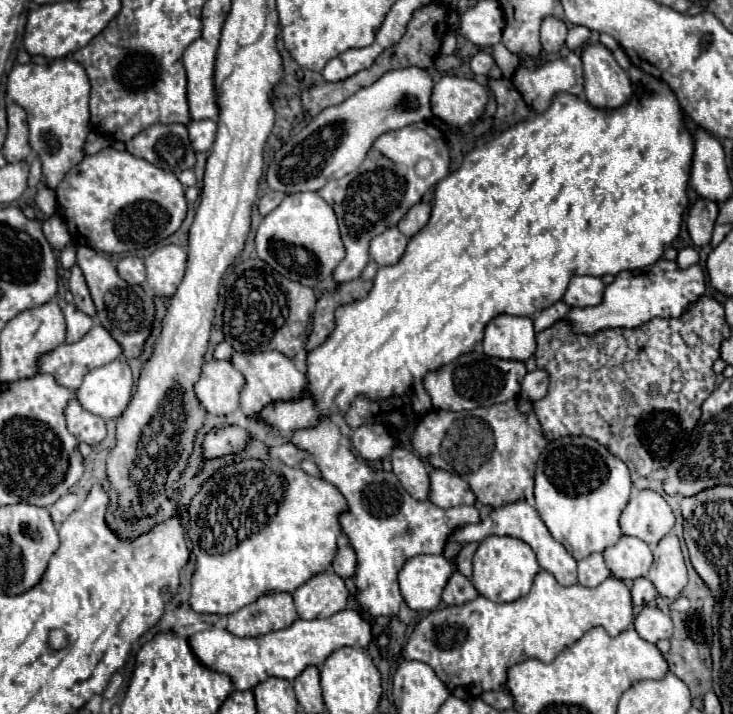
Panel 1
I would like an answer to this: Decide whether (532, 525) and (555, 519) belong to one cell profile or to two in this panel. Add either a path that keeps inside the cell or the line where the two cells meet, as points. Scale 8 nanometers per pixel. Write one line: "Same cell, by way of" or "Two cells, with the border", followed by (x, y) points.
Two cells, with the border (535, 506), (536, 511), (540, 514), (552, 537), (558, 543), (561, 543), (577, 562)

